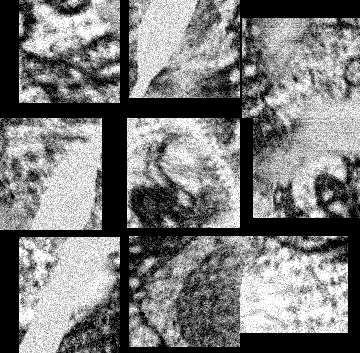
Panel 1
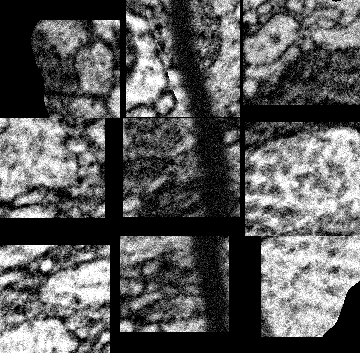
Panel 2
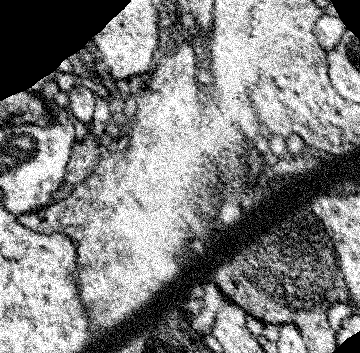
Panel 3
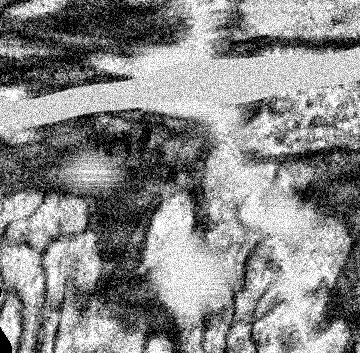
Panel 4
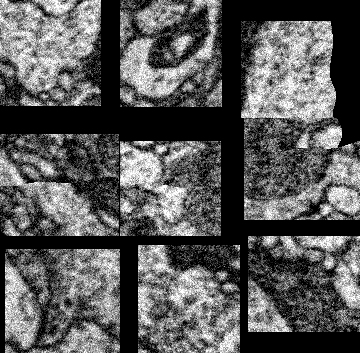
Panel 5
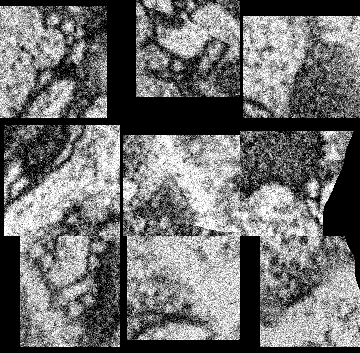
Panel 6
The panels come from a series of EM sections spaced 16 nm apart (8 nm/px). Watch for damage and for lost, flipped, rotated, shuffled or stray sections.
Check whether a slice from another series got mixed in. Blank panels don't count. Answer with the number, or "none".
4

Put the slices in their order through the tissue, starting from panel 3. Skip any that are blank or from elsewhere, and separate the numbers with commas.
3, 6, 5, 2, 1

